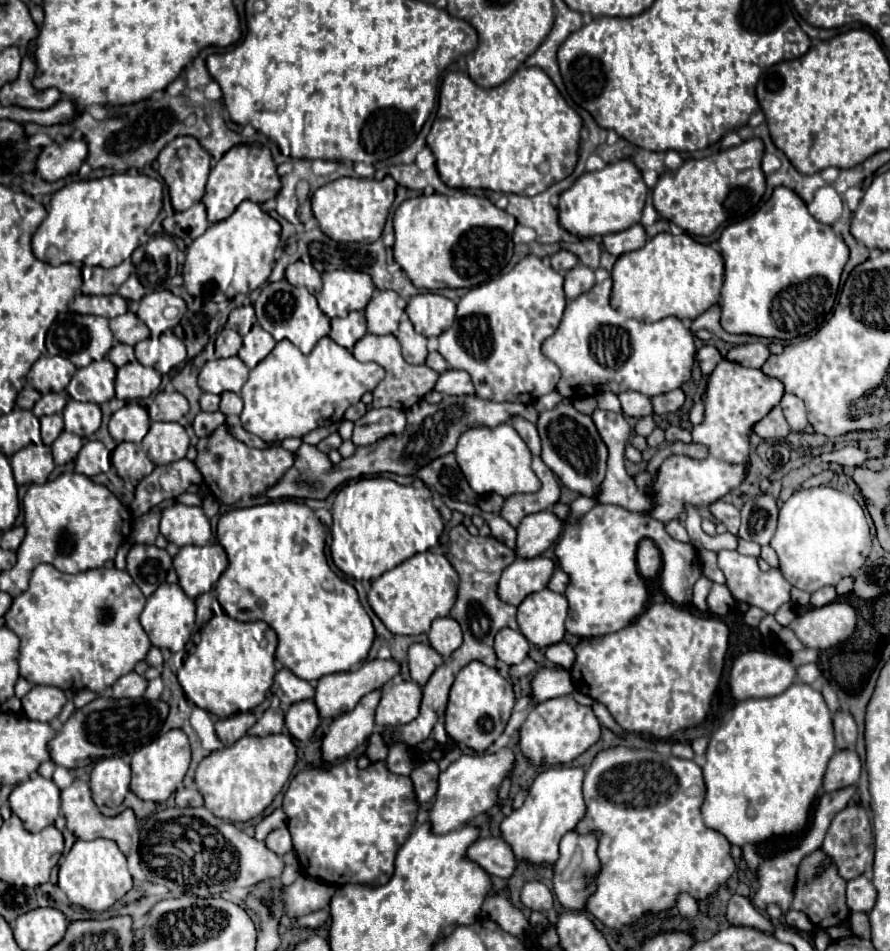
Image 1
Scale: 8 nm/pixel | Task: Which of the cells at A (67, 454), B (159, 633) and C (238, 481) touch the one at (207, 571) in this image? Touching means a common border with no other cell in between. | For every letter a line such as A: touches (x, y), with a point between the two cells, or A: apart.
A: apart
B: touches (184, 592)
C: apart

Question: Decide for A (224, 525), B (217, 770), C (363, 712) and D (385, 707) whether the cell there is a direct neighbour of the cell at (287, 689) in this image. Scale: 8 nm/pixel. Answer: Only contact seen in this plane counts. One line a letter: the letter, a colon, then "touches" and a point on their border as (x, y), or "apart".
A: touches (297, 676)
B: apart
C: apart
D: apart

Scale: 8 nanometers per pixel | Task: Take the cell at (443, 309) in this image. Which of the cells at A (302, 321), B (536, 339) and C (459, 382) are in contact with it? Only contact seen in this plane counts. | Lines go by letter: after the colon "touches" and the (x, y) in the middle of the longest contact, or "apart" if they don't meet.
A: apart
B: touches (452, 322)
C: apart

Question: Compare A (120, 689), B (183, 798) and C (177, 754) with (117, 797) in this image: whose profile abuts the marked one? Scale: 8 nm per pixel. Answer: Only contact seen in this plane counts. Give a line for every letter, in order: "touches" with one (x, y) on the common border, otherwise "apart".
A: apart
B: apart
C: touches (130, 775)

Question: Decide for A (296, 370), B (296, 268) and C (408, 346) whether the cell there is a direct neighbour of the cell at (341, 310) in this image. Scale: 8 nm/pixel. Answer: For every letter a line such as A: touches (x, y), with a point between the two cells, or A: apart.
A: apart
B: touches (322, 283)
C: apart

